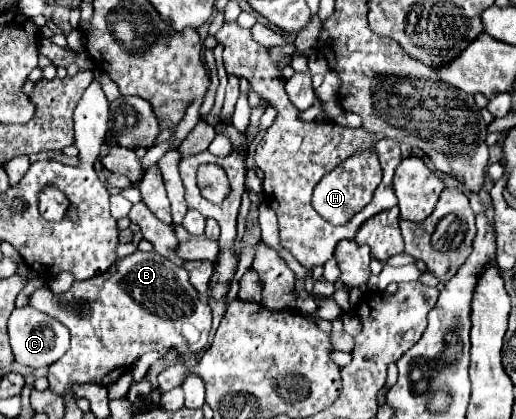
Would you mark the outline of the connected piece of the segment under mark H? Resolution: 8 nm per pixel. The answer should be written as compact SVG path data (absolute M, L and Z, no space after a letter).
M358 151L319 181L319 185L313 191L313 207L331 225L343 225L371 201L373 191L377 189L379 183L381 183L381 167L375 152Z

